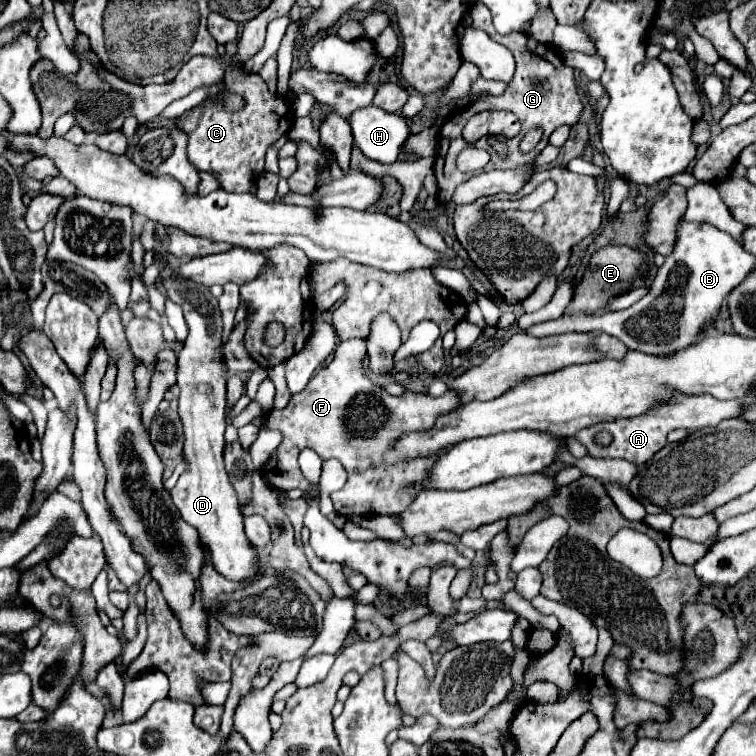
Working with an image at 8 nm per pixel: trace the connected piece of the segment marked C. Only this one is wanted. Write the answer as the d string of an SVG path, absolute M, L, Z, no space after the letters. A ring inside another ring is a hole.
M236 63L228 65L222 81L226 85L222 93L206 97L204 103L186 111L174 121L174 127L188 135L188 161L196 169L216 175L228 193L256 193L256 179L264 171L266 149L290 131L294 109L282 95L272 95L260 75L244 73ZM228 93L236 93L244 99L240 111L228 111L222 105Z

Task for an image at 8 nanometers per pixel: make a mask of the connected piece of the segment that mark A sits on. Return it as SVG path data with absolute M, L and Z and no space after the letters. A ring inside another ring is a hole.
M680 395L680 399L676 399L676 403L660 405L654 411L648 411L644 415L632 417L632 419L616 419L610 423L598 423L598 425L592 425L588 429L582 429L576 433L576 439L588 449L588 453L592 457L618 457L618 459L626 459L626 461L632 461L636 465L642 465L642 463L650 461L666 445L666 435L670 431L680 429L680 427L684 427L688 431L716 427L720 421L740 417L740 415L742 415L742 401L740 399L720 401L712 395ZM600 431L608 431L612 435L610 445L604 447L604 445L598 445L594 441Z

